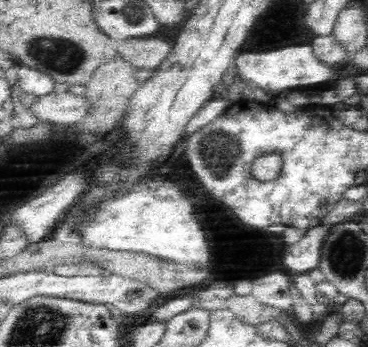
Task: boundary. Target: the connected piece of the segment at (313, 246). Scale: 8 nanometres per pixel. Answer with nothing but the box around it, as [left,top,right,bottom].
[283,225,328,276]

